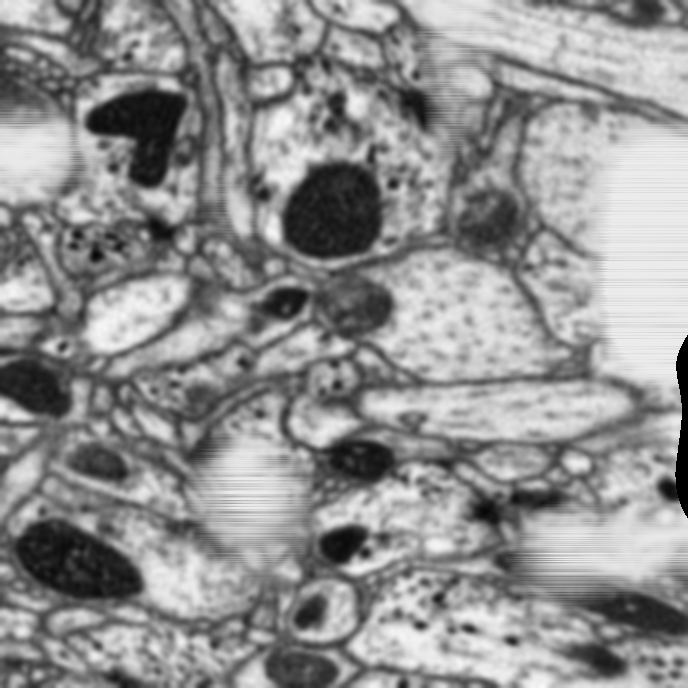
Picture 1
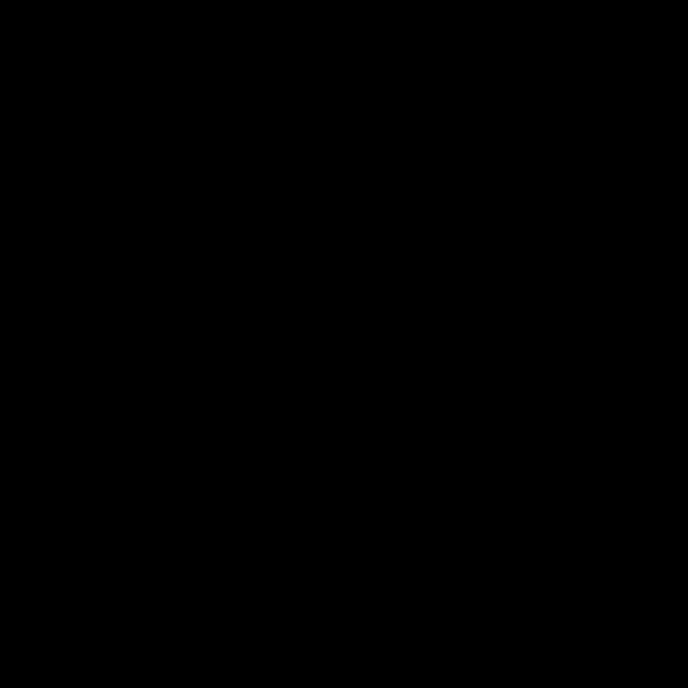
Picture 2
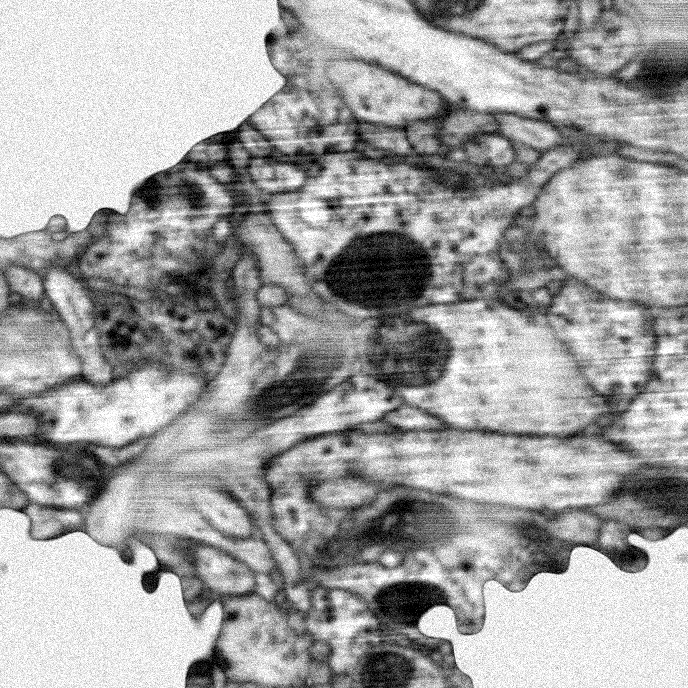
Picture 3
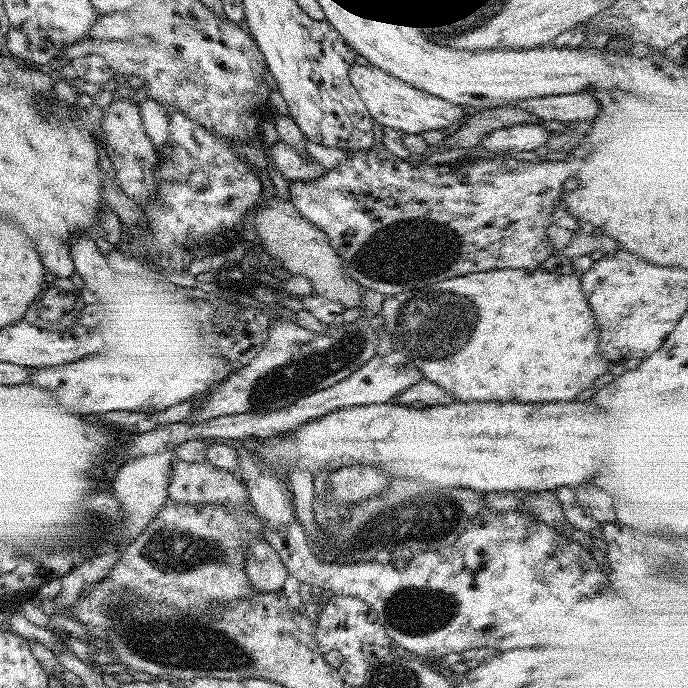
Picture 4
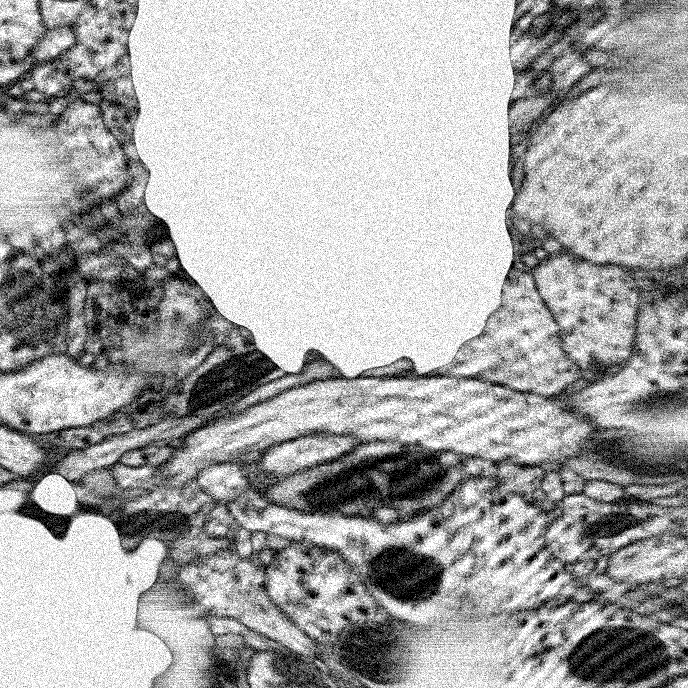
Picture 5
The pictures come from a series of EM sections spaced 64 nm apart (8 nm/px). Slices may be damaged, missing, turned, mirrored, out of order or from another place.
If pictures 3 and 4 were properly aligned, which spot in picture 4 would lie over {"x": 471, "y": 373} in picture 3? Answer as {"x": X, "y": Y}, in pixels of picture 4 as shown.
{"x": 496, "y": 341}

